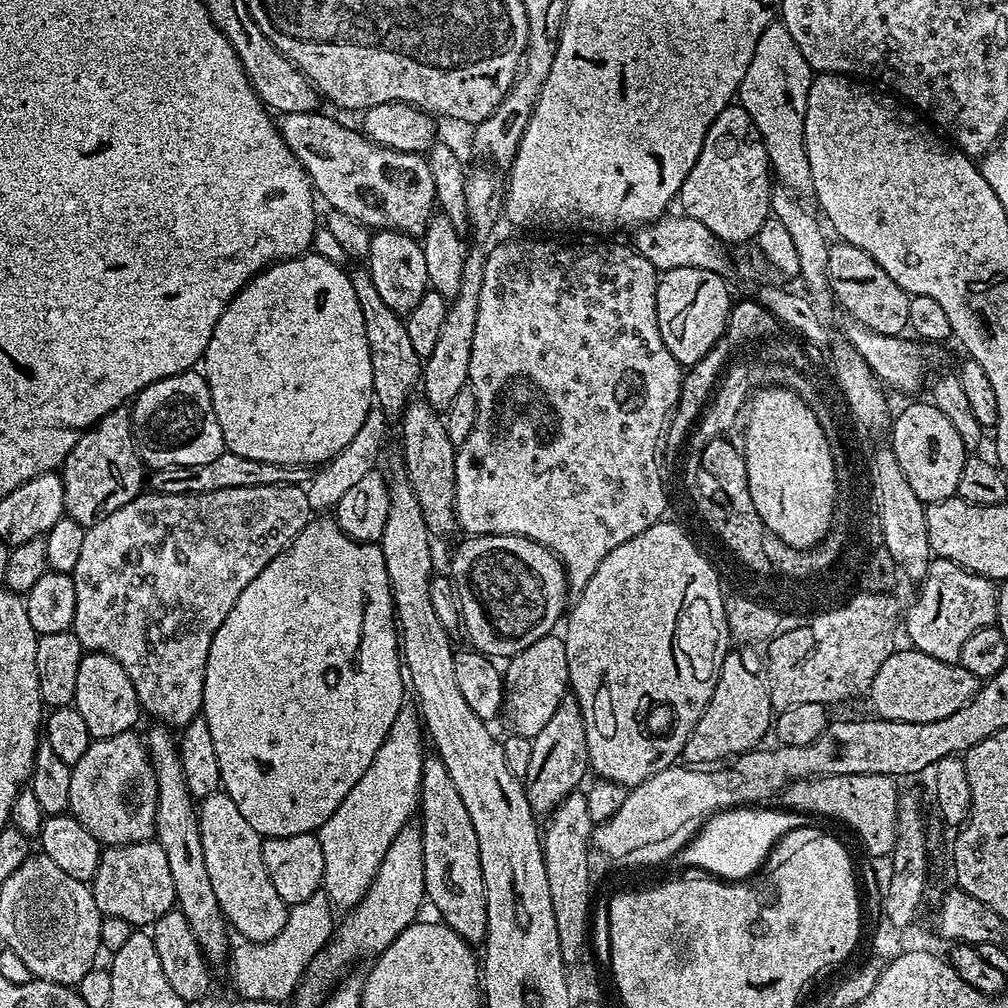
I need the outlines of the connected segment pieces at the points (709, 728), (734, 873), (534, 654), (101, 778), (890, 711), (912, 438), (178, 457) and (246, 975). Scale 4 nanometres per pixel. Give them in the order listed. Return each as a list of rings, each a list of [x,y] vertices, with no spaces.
[[[729,654],[724,657],[724,665],[720,667],[712,701],[698,718],[686,742],[682,753],[683,763],[688,766],[712,766],[738,757],[743,752],[753,751],[767,732],[769,735],[773,724],[774,709],[767,683],[761,677],[759,680],[735,654]]]
[[[741,806],[733,809],[723,809],[713,813],[712,817],[702,825],[701,829],[694,835],[693,839],[680,852],[680,859],[683,862],[696,867],[696,870],[708,873],[709,875],[735,882],[740,879],[747,879],[749,876],[758,872],[767,860],[767,856],[772,851],[773,846],[785,836],[786,833],[805,827],[807,817],[803,813],[783,810],[766,810],[764,806]]]
[[[548,633],[532,643],[530,646],[517,652],[509,659],[508,668],[504,670],[504,700],[501,704],[500,716],[507,726],[509,733],[522,737],[535,737],[548,722],[551,715],[561,704],[568,683],[568,667],[566,666],[566,648],[561,635]]]
[[[135,731],[123,732],[122,734],[114,734],[110,738],[102,738],[101,740],[93,740],[92,745],[86,750],[86,754],[82,754],[82,758],[78,758],[78,762],[72,765],[72,773],[70,774],[70,802],[68,803],[68,812],[78,822],[82,822],[82,826],[86,826],[86,830],[90,830],[90,834],[94,834],[94,838],[100,841],[104,846],[115,846],[118,844],[137,844],[143,840],[153,839],[156,835],[156,803],[158,802],[158,782],[154,774],[154,766],[152,760],[148,757],[148,746],[143,739],[136,737]]]
[[[897,650],[886,662],[882,662],[882,670],[874,674],[870,697],[872,708],[881,720],[897,720],[898,722],[938,722],[938,718],[950,718],[954,710],[962,710],[976,696],[978,681],[970,670],[966,670],[958,662],[947,664],[938,658],[930,658],[930,654],[922,654],[915,650]]]
[[[931,402],[908,404],[897,416],[895,413],[890,424],[891,432],[890,447],[894,458],[898,458],[898,466],[902,466],[902,474],[906,474],[906,482],[910,482],[910,487],[914,490],[914,494],[918,494],[921,502],[927,506],[953,499],[958,490],[958,478],[962,478],[966,449],[962,438],[958,438],[958,430],[954,430],[954,426],[950,423],[950,418],[946,418],[946,414],[942,414],[942,410],[938,410]]]
[[[189,370],[146,386],[135,397],[130,415],[136,452],[149,469],[198,466],[226,451],[222,426],[218,426],[214,402],[210,398],[210,386],[199,371]]]
[[[323,890],[315,892],[310,898],[306,898],[304,902],[293,904],[289,907],[286,924],[277,938],[272,939],[268,943],[250,944],[242,942],[238,947],[235,945],[230,954],[230,964],[232,960],[232,980],[239,991],[237,993],[243,998],[254,1000],[262,999],[282,1002],[289,999],[300,983],[308,964],[331,939],[334,931],[332,912],[334,913],[334,905],[329,899],[328,893]]]

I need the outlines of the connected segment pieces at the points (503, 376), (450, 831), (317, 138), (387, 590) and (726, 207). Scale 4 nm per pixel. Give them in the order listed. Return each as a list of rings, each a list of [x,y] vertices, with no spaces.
[[[508,240],[508,241],[506,241],[506,242],[505,242],[505,244],[500,244],[500,245],[498,245],[498,246],[497,246],[497,248],[496,248],[496,249],[494,249],[494,250],[493,250],[493,252],[492,252],[492,253],[490,253],[490,254],[489,254],[489,253],[487,253],[487,255],[485,255],[485,256],[484,256],[484,274],[483,274],[483,276],[482,276],[482,294],[480,294],[480,295],[479,295],[479,296],[478,296],[478,322],[477,322],[477,323],[476,323],[476,325],[475,325],[475,326],[474,326],[474,338],[473,338],[473,339],[472,339],[472,349],[471,349],[471,350],[470,350],[470,366],[469,366],[469,367],[468,367],[468,378],[469,378],[469,381],[470,381],[470,386],[471,386],[471,388],[472,388],[472,389],[474,389],[474,391],[475,391],[475,392],[476,392],[476,403],[477,403],[477,405],[479,405],[479,407],[480,407],[480,408],[481,408],[481,409],[483,409],[483,410],[480,410],[480,411],[477,411],[477,414],[476,414],[476,421],[475,421],[475,422],[474,422],[474,430],[473,430],[473,431],[472,431],[472,433],[471,433],[471,434],[469,434],[469,436],[468,436],[468,437],[467,437],[467,438],[465,438],[465,440],[464,440],[464,443],[463,443],[463,444],[461,444],[461,445],[459,445],[459,448],[458,448],[458,451],[457,451],[457,453],[456,453],[456,516],[457,516],[457,519],[458,519],[458,524],[459,524],[459,527],[460,527],[460,528],[461,528],[461,529],[463,529],[463,528],[465,528],[465,530],[466,530],[466,531],[465,531],[465,533],[468,533],[468,534],[471,534],[471,535],[474,535],[474,536],[525,536],[525,538],[526,538],[526,539],[528,539],[528,540],[533,540],[533,541],[534,541],[534,542],[538,542],[538,543],[539,543],[539,544],[541,544],[541,545],[542,545],[542,546],[546,546],[546,547],[547,547],[547,548],[549,548],[549,550],[551,550],[551,551],[552,551],[552,553],[554,553],[554,555],[555,555],[555,556],[556,556],[556,557],[557,557],[557,558],[558,558],[558,559],[560,559],[560,562],[561,562],[561,564],[563,564],[563,565],[564,565],[564,575],[565,575],[565,576],[567,576],[567,578],[568,578],[568,586],[569,586],[569,589],[571,589],[571,591],[572,591],[572,592],[573,592],[573,593],[576,593],[576,594],[578,594],[578,593],[579,593],[579,592],[581,592],[581,590],[582,590],[582,589],[583,589],[583,588],[584,588],[584,587],[585,587],[585,586],[586,586],[586,582],[590,582],[590,577],[592,577],[592,576],[593,576],[593,575],[594,575],[594,570],[595,570],[595,569],[596,569],[596,567],[597,567],[597,566],[598,566],[598,562],[602,562],[602,558],[606,558],[606,554],[610,554],[610,550],[614,550],[614,549],[615,549],[615,548],[617,548],[617,547],[618,547],[618,546],[622,546],[622,542],[630,542],[630,538],[634,538],[634,537],[635,537],[635,536],[637,536],[637,535],[638,535],[638,534],[642,534],[642,533],[643,533],[643,532],[644,532],[644,531],[645,531],[645,530],[646,530],[646,529],[648,529],[648,528],[649,528],[649,527],[650,527],[650,526],[654,526],[654,525],[655,525],[655,524],[659,524],[659,523],[661,523],[661,520],[662,520],[662,517],[663,517],[663,516],[660,516],[660,515],[662,515],[662,514],[663,514],[663,512],[664,512],[664,480],[663,480],[663,478],[662,478],[662,477],[660,477],[660,444],[661,444],[661,448],[662,448],[662,441],[663,441],[663,440],[664,440],[664,439],[665,439],[665,436],[666,436],[666,425],[667,425],[667,423],[668,423],[668,421],[669,421],[669,419],[670,419],[670,417],[671,417],[671,414],[672,414],[672,410],[673,410],[673,408],[675,408],[675,406],[676,406],[676,403],[677,403],[677,402],[678,402],[678,394],[679,394],[679,393],[680,393],[680,382],[681,382],[681,379],[682,379],[682,366],[681,366],[681,365],[680,365],[680,364],[679,364],[679,363],[678,363],[678,361],[676,361],[676,360],[675,360],[675,358],[674,358],[674,357],[673,357],[673,356],[672,356],[672,355],[671,355],[671,354],[670,354],[670,350],[666,350],[666,342],[662,342],[662,330],[658,330],[658,306],[657,306],[657,305],[656,305],[656,281],[657,281],[657,279],[658,279],[658,273],[657,273],[657,271],[656,271],[656,267],[655,267],[655,266],[654,266],[654,265],[653,265],[653,264],[651,264],[651,263],[650,263],[650,262],[646,262],[646,258],[642,258],[642,254],[638,254],[638,253],[637,253],[637,252],[636,252],[636,250],[635,250],[635,247],[632,247],[632,246],[629,246],[629,245],[628,245],[628,248],[627,248],[627,246],[626,246],[626,245],[624,245],[624,244],[607,244],[607,242],[606,242],[606,241],[604,241],[604,240],[600,240],[600,241],[598,241],[598,242],[597,242],[597,244],[559,244],[559,242],[558,242],[558,241],[556,241],[556,240]]]
[[[436,754],[424,759],[419,803],[425,897],[438,910],[443,923],[469,944],[479,945],[488,931],[488,914],[477,835],[445,763]]]
[[[322,113],[283,114],[278,120],[286,146],[300,159],[319,199],[369,230],[423,237],[438,208],[434,175],[427,159],[419,152],[404,153],[376,144],[363,131],[335,124]]]
[[[332,518],[309,520],[308,525],[290,542],[290,546],[285,548],[282,554],[278,554],[278,558],[274,558],[274,562],[270,562],[270,566],[266,566],[266,570],[262,570],[262,574],[258,574],[258,578],[254,578],[254,582],[250,582],[250,586],[246,586],[246,590],[242,590],[242,594],[238,594],[238,602],[234,602],[234,610],[230,610],[230,614],[222,622],[222,626],[218,626],[218,634],[214,634],[214,638],[210,642],[210,654],[206,662],[202,719],[210,726],[210,738],[214,738],[214,754],[218,754],[220,783],[223,791],[227,792],[228,797],[234,802],[234,806],[238,806],[242,818],[246,818],[246,822],[250,822],[250,826],[254,826],[254,830],[260,833],[261,837],[293,836],[294,834],[316,832],[326,822],[326,818],[330,818],[330,814],[334,814],[334,810],[338,810],[338,806],[342,806],[346,794],[350,794],[350,790],[354,790],[354,786],[358,786],[362,774],[366,774],[366,770],[370,770],[370,762],[374,762],[374,754],[378,754],[378,746],[382,746],[382,742],[386,742],[386,734],[390,734],[390,726],[394,726],[394,718],[398,718],[398,710],[405,707],[404,688],[406,692],[406,672],[402,667],[396,609],[392,607],[392,587],[390,578],[386,574],[386,558],[382,554],[379,543],[351,540]]]
[[[731,104],[722,110],[721,114],[711,123],[706,138],[703,139],[702,150],[691,168],[690,174],[683,180],[680,187],[678,204],[681,204],[683,215],[702,222],[707,229],[723,240],[724,243],[751,241],[755,239],[758,230],[771,215],[771,200],[773,183],[768,162],[768,152],[765,149],[760,131],[754,126],[753,119],[739,104]]]

